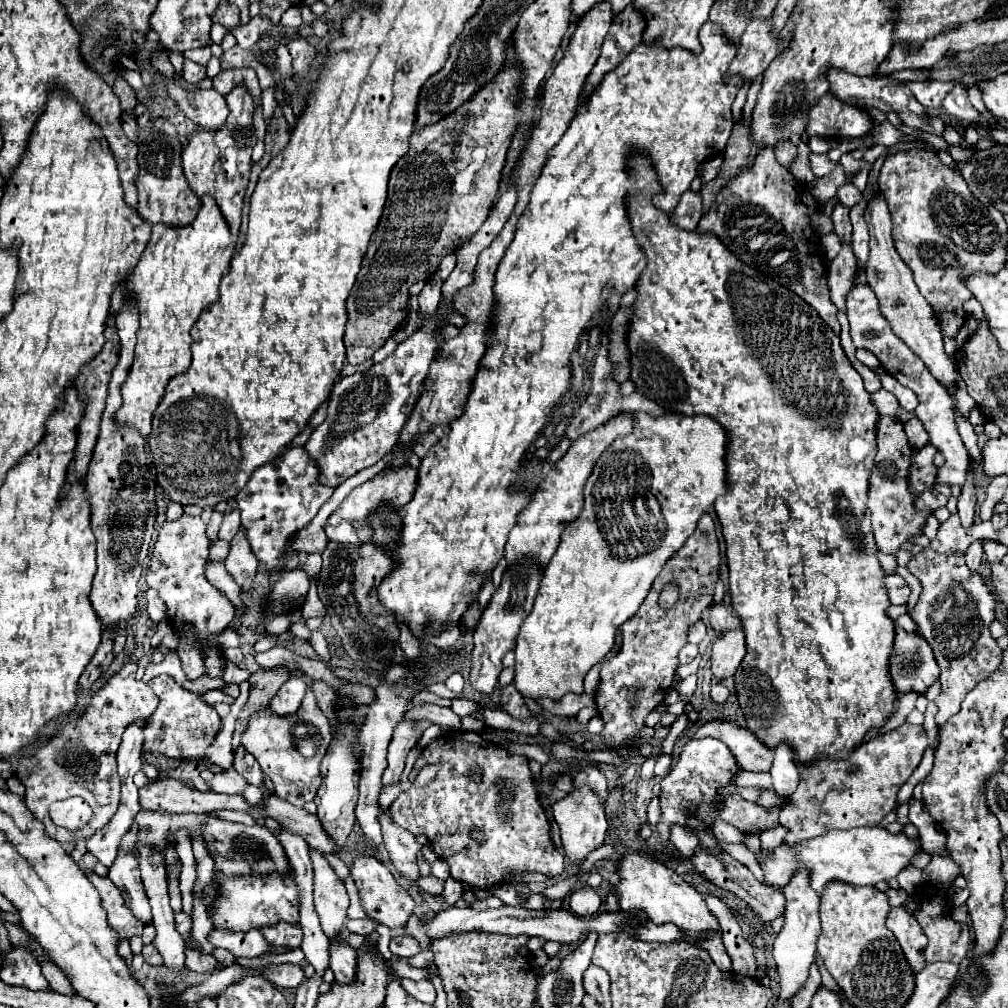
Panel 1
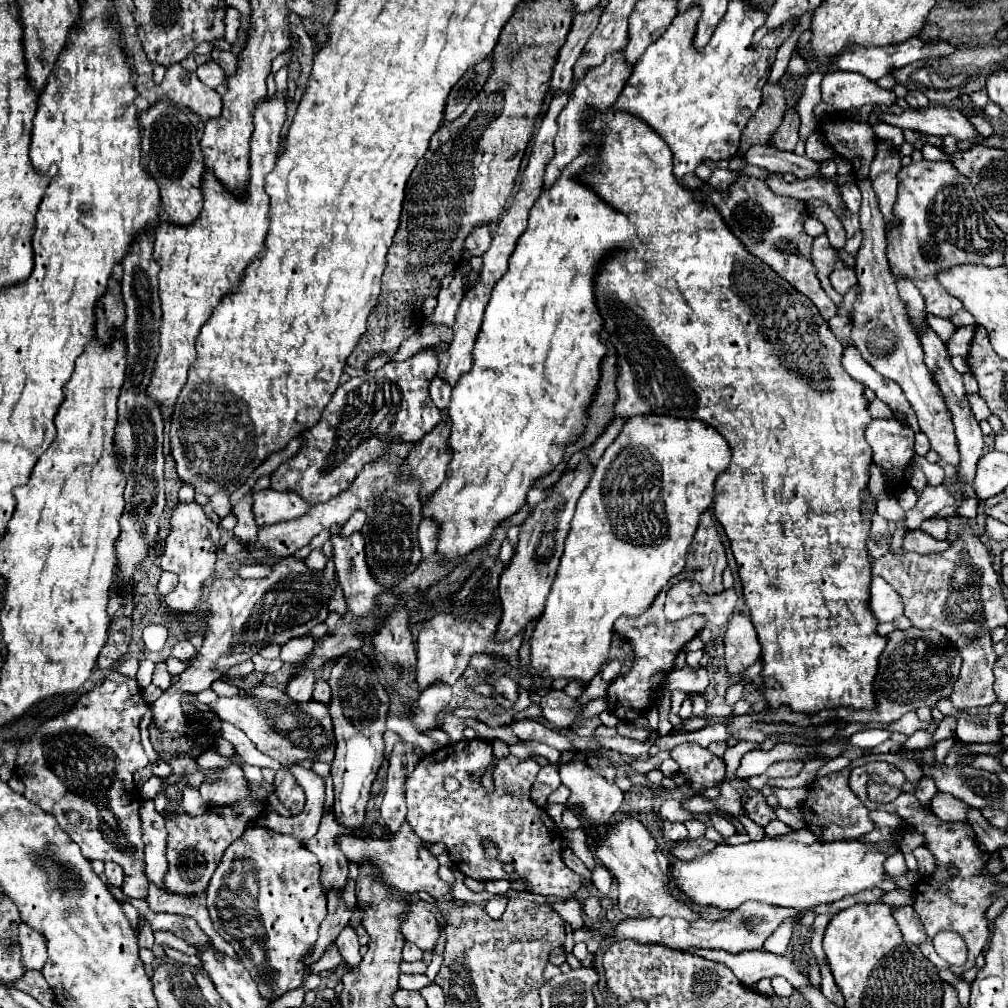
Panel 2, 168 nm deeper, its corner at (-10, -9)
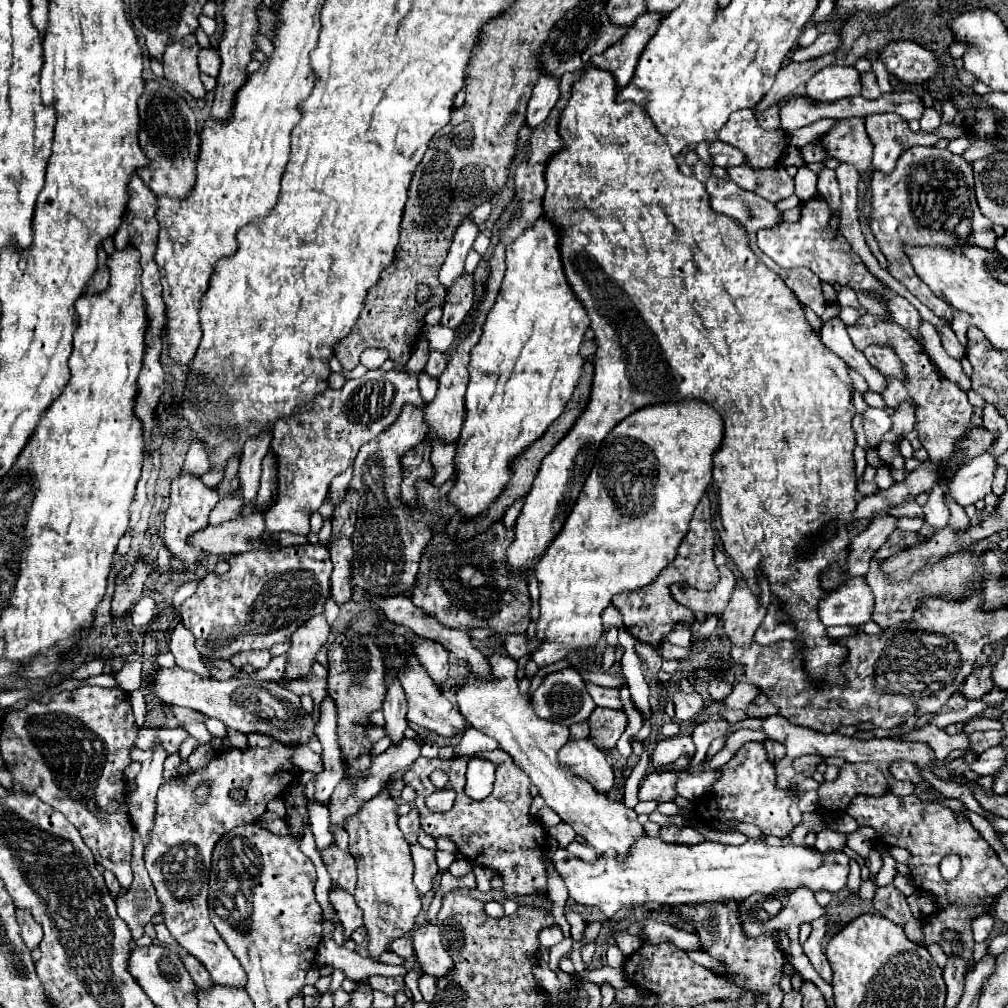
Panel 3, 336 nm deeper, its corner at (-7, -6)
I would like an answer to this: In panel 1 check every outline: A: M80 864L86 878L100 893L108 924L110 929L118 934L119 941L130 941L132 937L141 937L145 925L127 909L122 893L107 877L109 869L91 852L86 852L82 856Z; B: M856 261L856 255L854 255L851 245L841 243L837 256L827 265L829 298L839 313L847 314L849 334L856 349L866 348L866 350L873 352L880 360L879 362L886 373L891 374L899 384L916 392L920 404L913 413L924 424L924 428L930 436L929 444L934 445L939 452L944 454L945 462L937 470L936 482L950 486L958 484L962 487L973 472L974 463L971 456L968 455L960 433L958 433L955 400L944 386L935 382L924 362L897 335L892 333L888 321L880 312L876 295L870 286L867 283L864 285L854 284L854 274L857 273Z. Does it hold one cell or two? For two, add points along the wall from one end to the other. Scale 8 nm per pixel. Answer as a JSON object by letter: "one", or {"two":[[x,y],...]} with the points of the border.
{"A":{"two":[[81,865],[94,871],[106,877]]},"B":{"two":[[857,284],[845,296],[846,312]]}}

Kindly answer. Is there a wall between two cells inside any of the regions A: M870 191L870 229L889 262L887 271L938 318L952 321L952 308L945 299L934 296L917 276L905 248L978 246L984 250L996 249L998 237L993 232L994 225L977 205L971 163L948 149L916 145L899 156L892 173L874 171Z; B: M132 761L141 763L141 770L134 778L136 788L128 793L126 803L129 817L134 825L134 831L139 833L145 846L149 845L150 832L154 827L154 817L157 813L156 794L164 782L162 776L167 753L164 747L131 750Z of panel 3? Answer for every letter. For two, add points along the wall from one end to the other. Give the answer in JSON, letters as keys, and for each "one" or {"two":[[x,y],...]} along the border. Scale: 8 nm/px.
{"A":"one","B":"one"}

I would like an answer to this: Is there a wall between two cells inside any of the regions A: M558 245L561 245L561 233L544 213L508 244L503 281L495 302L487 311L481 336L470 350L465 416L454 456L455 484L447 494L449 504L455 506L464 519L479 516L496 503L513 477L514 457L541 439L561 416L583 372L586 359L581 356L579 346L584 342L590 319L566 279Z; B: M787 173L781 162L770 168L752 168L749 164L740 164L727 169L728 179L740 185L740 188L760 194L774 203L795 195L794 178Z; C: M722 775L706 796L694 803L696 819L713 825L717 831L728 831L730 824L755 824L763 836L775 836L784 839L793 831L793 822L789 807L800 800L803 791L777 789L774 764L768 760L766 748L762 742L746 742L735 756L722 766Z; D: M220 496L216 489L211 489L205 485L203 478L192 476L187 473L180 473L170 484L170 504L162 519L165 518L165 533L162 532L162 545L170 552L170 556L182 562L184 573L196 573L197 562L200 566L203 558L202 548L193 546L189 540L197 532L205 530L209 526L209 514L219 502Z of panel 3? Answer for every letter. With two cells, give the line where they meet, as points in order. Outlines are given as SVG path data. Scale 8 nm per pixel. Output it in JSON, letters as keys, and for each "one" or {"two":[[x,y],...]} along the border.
{"A":"one","B":"one","C":"one","D":"one"}

